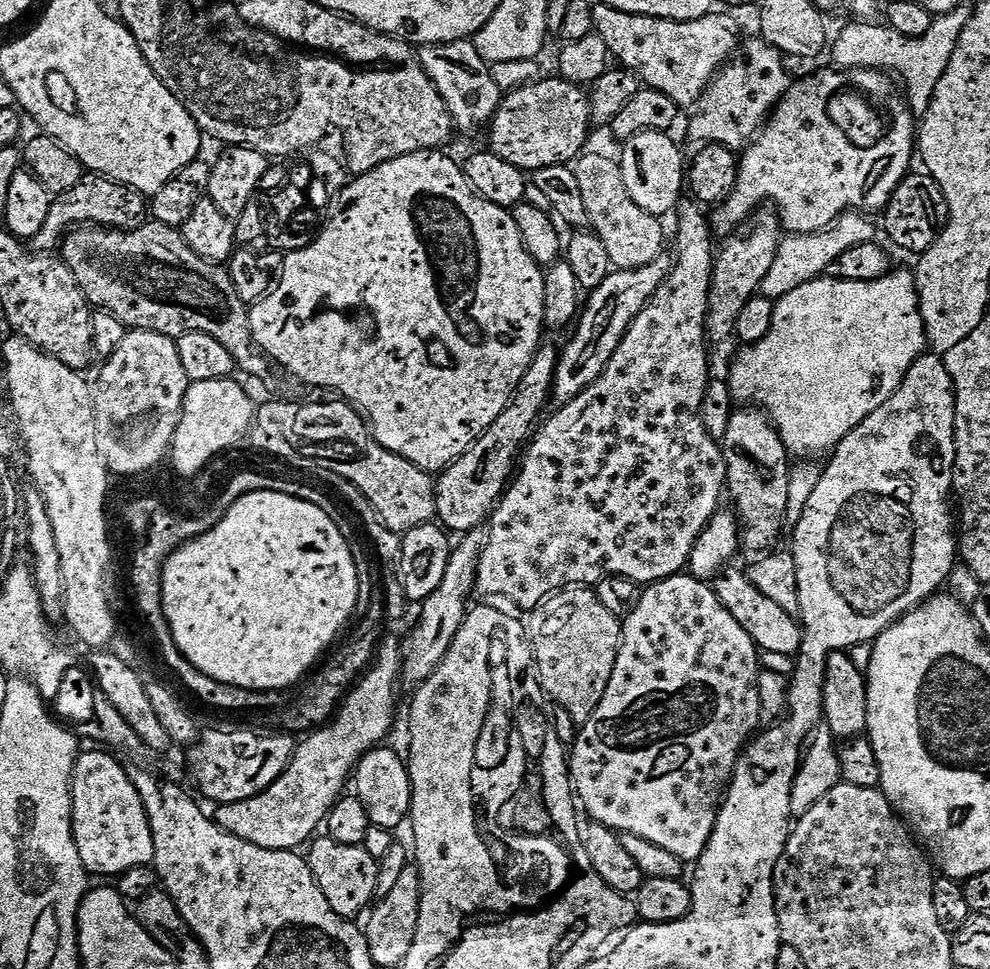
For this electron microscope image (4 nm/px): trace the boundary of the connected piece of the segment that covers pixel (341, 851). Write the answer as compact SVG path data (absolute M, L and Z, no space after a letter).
M324 834L307 845L306 859L314 874L314 882L318 882L318 890L326 894L326 902L330 902L330 910L334 910L334 914L356 918L360 911L363 913L376 900L380 865L364 847L342 846L342 842L334 842Z

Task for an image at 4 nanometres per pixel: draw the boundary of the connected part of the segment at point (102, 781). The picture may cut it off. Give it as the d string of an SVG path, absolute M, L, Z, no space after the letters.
M104 750L81 751L72 771L72 837L78 846L78 858L93 877L123 877L131 868L147 868L154 858L154 838L150 834L148 815L142 806L142 798L128 777L128 768L115 760L115 755Z

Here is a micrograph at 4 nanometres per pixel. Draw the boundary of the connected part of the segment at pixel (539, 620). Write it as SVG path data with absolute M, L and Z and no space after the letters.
M573 586L553 592L547 600L543 600L536 608L527 613L526 631L528 643L532 645L532 656L536 659L536 674L545 696L553 705L556 704L575 722L583 722L594 714L598 702L602 702L602 694L606 694L606 686L610 686L610 674L614 670L614 662L620 649L621 621L602 602L598 602L595 591L588 586Z

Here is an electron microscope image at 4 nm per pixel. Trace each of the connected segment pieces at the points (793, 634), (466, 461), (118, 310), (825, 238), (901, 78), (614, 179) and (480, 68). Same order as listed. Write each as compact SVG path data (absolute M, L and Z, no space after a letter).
M736 566L729 567L715 577L714 587L718 602L722 602L722 606L726 606L726 610L730 610L730 615L742 625L742 630L746 630L746 634L750 634L750 638L756 643L760 652L795 657L796 653L800 651L804 633L799 619L786 614L786 610L782 610L782 606L778 606L773 600L766 598L766 594L762 594L762 590L758 590L758 586L754 586L754 582L750 582L747 571L739 572Z
M547 346L537 348L536 359L526 374L522 374L522 382L518 382L506 410L494 418L492 425L472 443L466 454L439 473L436 480L436 520L449 533L467 534L479 529L491 517L492 509L500 503L500 497L513 479L518 457L541 419L540 411L550 402L557 359L557 349Z
M145 222L127 230L80 226L64 237L62 259L93 309L114 314L125 329L162 332L173 338L187 332L201 332L210 334L210 338L218 338L226 350L239 353L240 328L242 332L242 326L247 325L249 305L238 298L234 282L221 265L198 258L198 254L186 246L183 231L155 222Z
M853 210L841 214L828 228L814 234L788 234L781 239L778 250L774 254L774 263L762 278L759 295L773 302L782 299L790 290L798 290L798 286L806 286L806 282L819 280L825 275L827 267L836 258L841 257L846 250L851 250L864 243L870 243L877 239L878 228L871 224L869 217L863 211Z
M961 6L945 16L936 16L930 30L926 30L926 34L918 38L906 38L884 22L852 22L856 24L846 25L841 30L840 37L837 40L835 37L830 48L833 60L831 63L840 70L875 68L891 74L902 85L909 108L913 113L922 114L930 106L934 90L950 60L950 54L954 52L954 46L969 22L970 12L966 8Z
M585 151L575 161L574 171L578 187L586 205L591 231L602 240L609 255L611 267L616 270L634 270L659 259L664 248L664 228L661 217L652 216L626 190L622 170L615 159L600 152Z
M471 39L455 40L449 44L429 44L419 49L422 70L434 82L442 102L446 102L453 125L464 132L476 132L491 124L502 99L502 91L490 76L487 60L478 54Z

